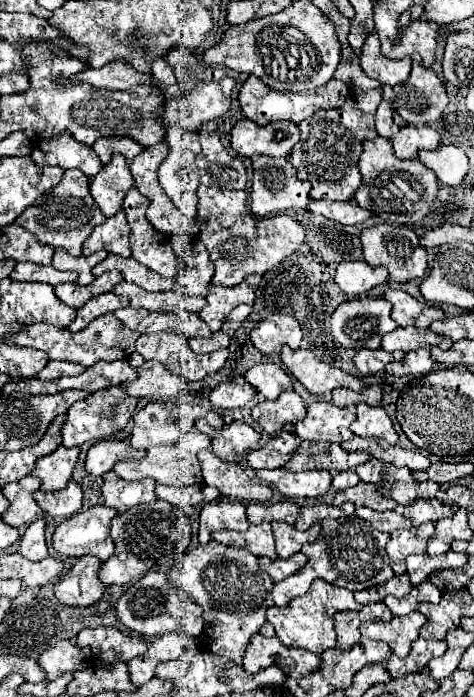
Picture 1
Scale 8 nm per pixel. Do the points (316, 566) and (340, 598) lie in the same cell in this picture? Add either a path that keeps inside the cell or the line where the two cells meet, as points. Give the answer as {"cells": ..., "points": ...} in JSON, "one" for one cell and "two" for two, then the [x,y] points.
{"cells":"two","points":[[274,605],[287,607],[291,600],[306,594],[311,587],[312,581],[316,579],[323,579],[325,582],[336,584],[354,593]]}

